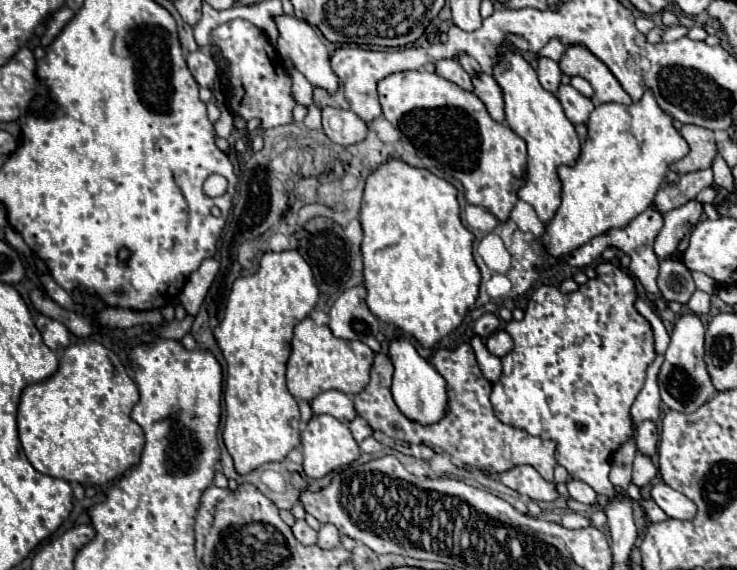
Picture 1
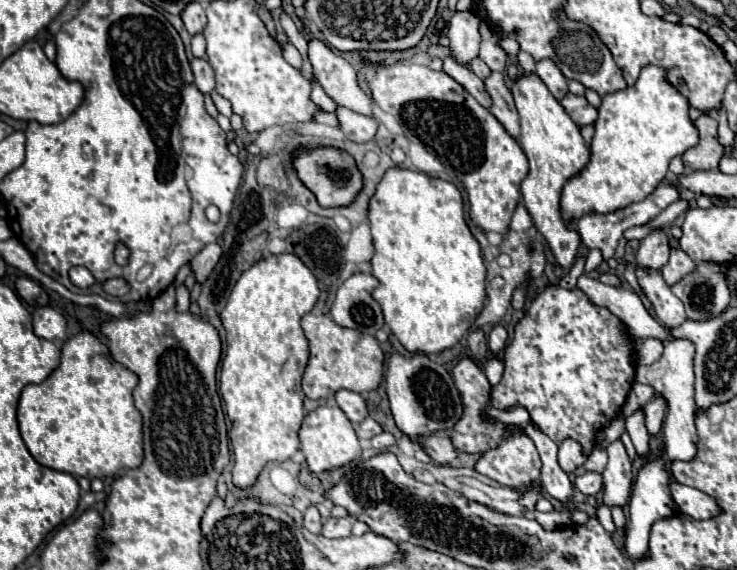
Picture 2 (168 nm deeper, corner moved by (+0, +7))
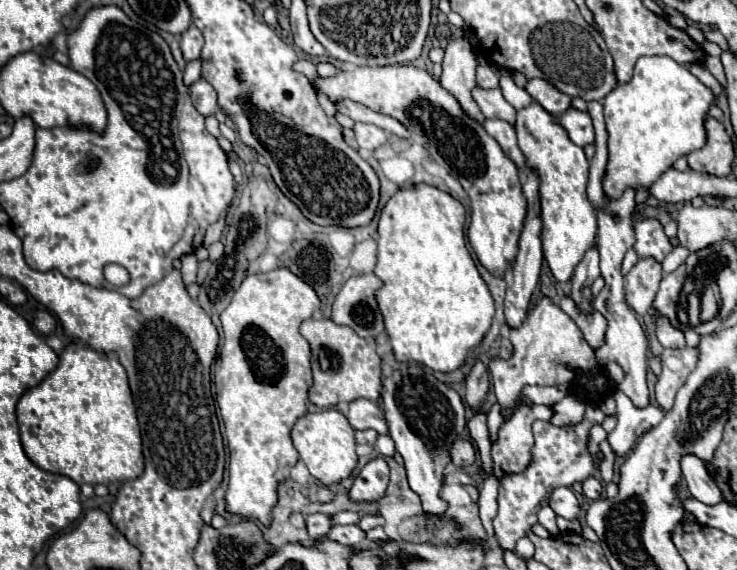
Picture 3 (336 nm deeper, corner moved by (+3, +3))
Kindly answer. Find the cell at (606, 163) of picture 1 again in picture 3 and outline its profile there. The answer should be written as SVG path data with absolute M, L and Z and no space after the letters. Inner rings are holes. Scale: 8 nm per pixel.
M641 57L635 63L635 75L629 83L619 85L603 99L605 125L607 125L607 149L609 159L603 175L605 197L621 197L625 189L649 187L661 177L679 157L701 149L705 145L703 121L707 109L713 103L711 91L693 75L687 67L675 63L671 57Z

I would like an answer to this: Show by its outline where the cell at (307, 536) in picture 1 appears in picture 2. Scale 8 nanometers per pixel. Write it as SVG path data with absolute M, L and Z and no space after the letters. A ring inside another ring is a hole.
M308 507L304 511L304 527L310 533L320 533L320 529L322 529L322 517L320 517L320 513L318 513L316 507Z

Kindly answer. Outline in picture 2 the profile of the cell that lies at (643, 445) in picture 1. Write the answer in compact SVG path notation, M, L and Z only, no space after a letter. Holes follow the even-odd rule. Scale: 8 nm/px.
M654 397L646 407L646 429L650 435L658 435L662 429L662 421L664 421L664 413L666 413L666 399L664 397Z

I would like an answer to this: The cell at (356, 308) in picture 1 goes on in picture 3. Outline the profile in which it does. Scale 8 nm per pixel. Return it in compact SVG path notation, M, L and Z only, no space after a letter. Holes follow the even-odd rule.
M373 273L351 277L335 297L331 321L351 327L359 337L377 337L383 333L383 317L375 301L375 291L381 285L381 279Z

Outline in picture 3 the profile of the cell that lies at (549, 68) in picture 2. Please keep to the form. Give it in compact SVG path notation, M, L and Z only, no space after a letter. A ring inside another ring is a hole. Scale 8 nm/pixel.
M531 79L527 83L527 93L541 103L553 117L559 117L561 113L565 113L571 105L571 97L561 93L557 87L549 85L549 81L541 81L541 79Z

